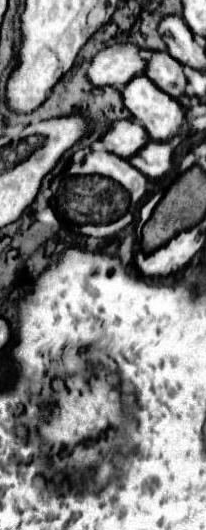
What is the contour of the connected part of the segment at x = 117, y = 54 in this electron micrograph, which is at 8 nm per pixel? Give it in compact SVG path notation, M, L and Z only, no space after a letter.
M114 44L96 54L88 68L88 80L94 86L122 88L134 76L144 74L148 58L144 58L138 44Z

